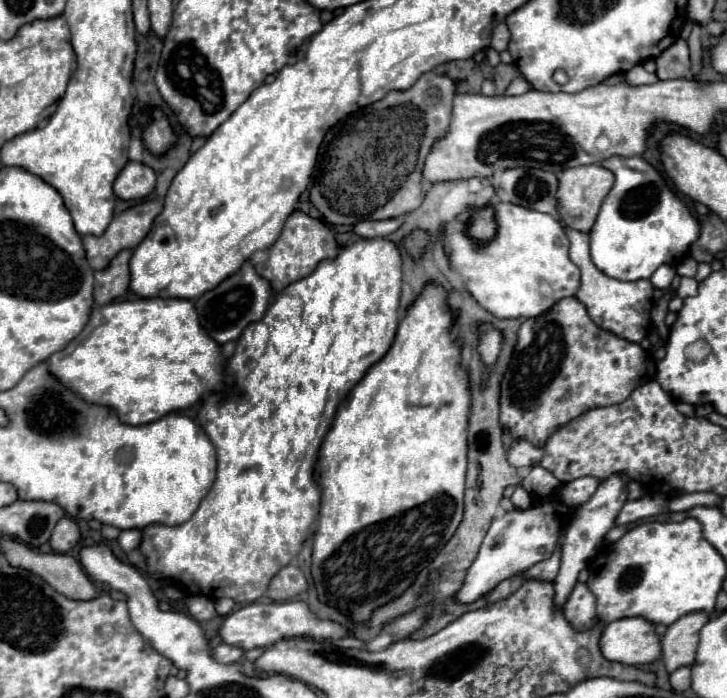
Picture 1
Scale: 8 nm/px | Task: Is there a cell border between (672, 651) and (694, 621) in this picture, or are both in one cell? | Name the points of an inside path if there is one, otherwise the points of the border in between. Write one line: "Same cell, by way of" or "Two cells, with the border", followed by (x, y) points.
Same cell, by way of (673, 633)

